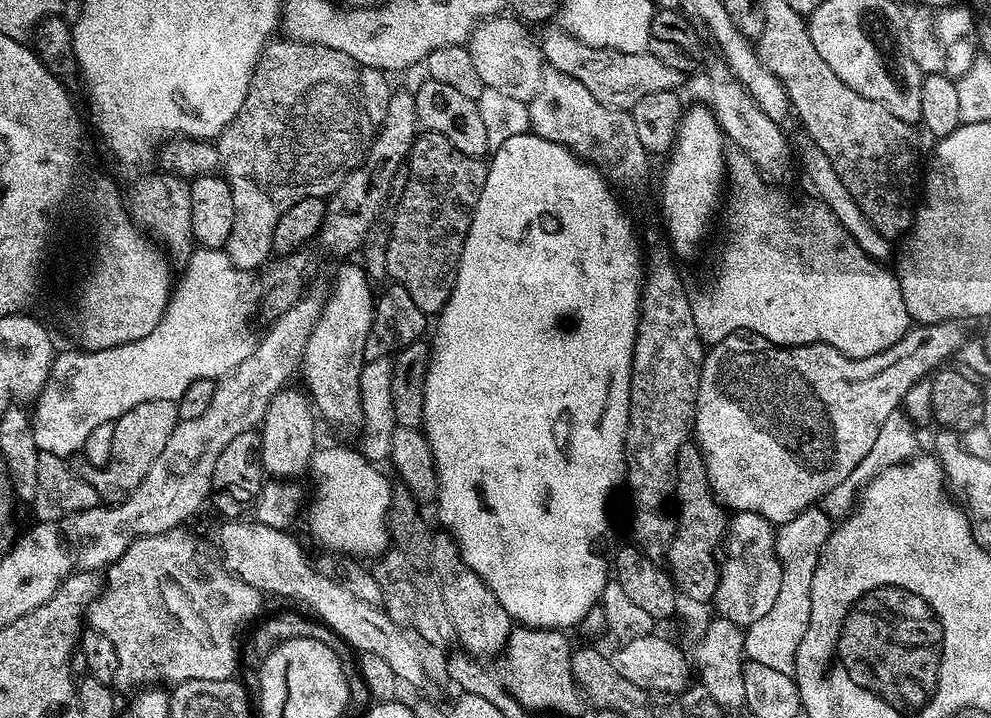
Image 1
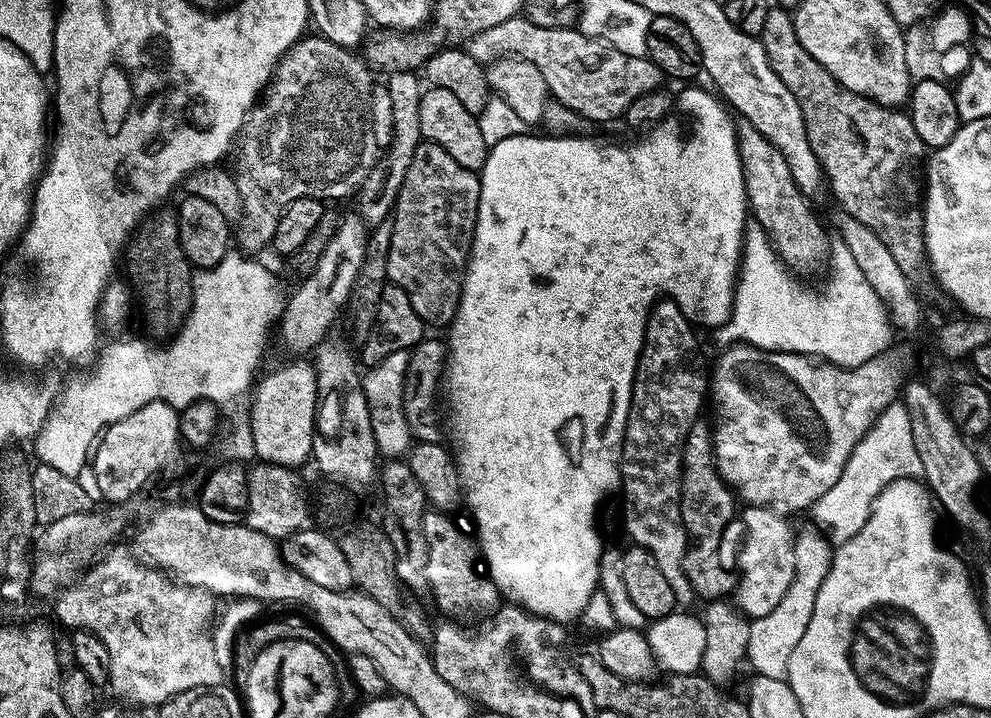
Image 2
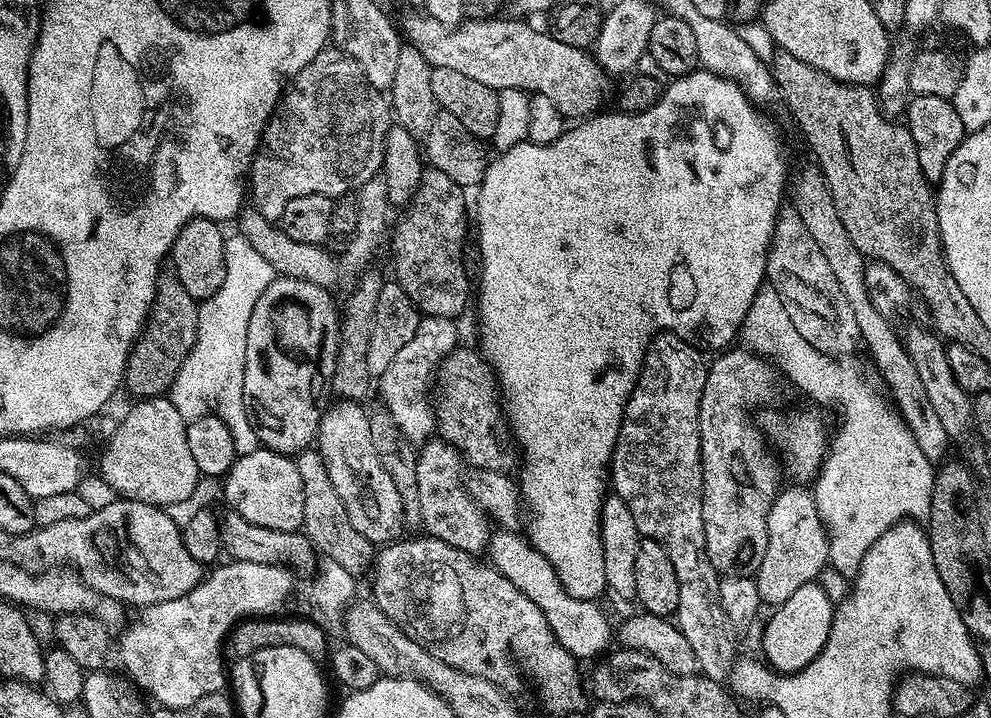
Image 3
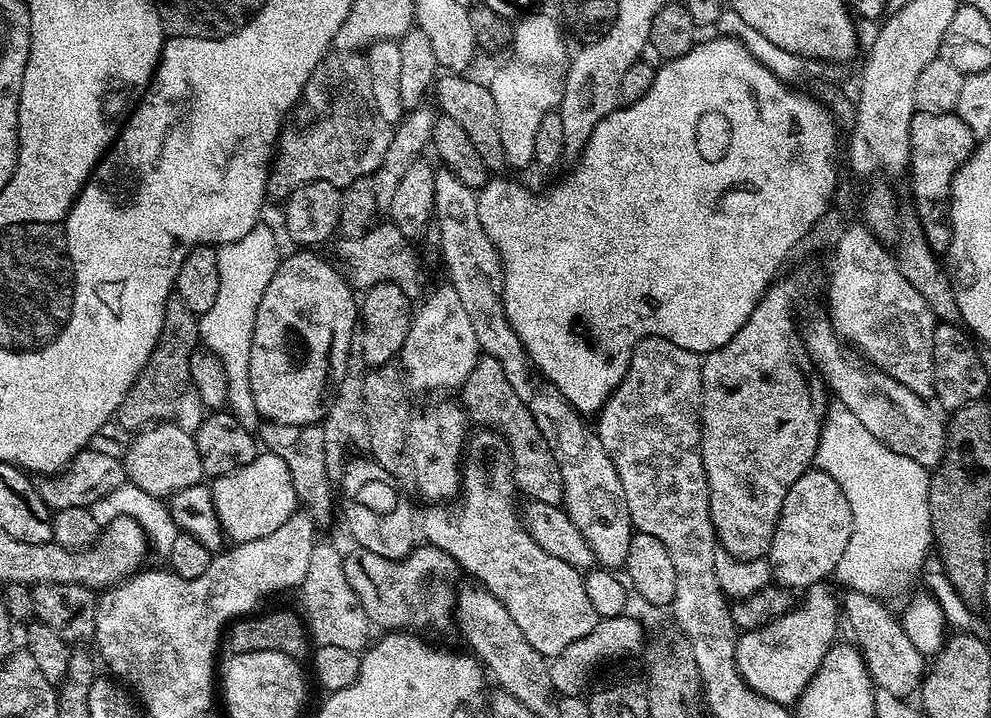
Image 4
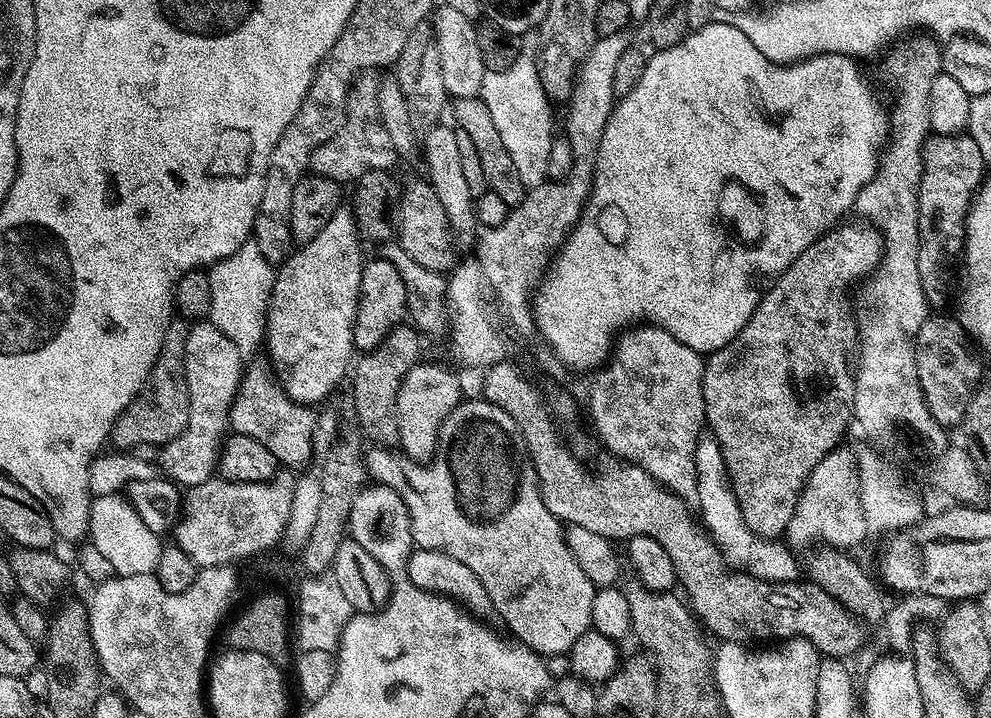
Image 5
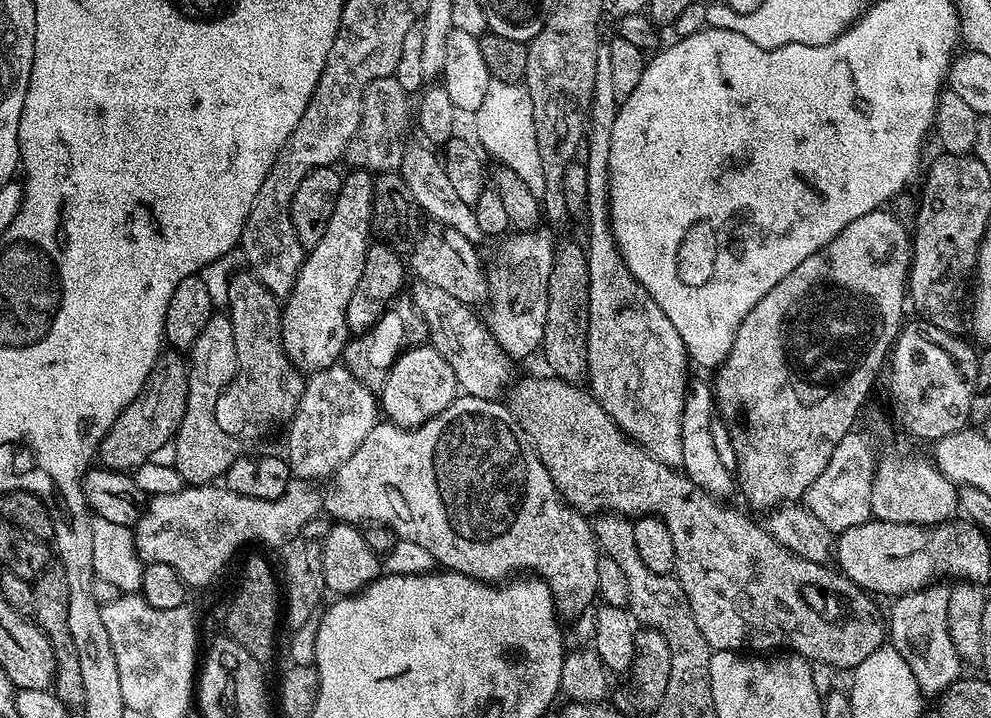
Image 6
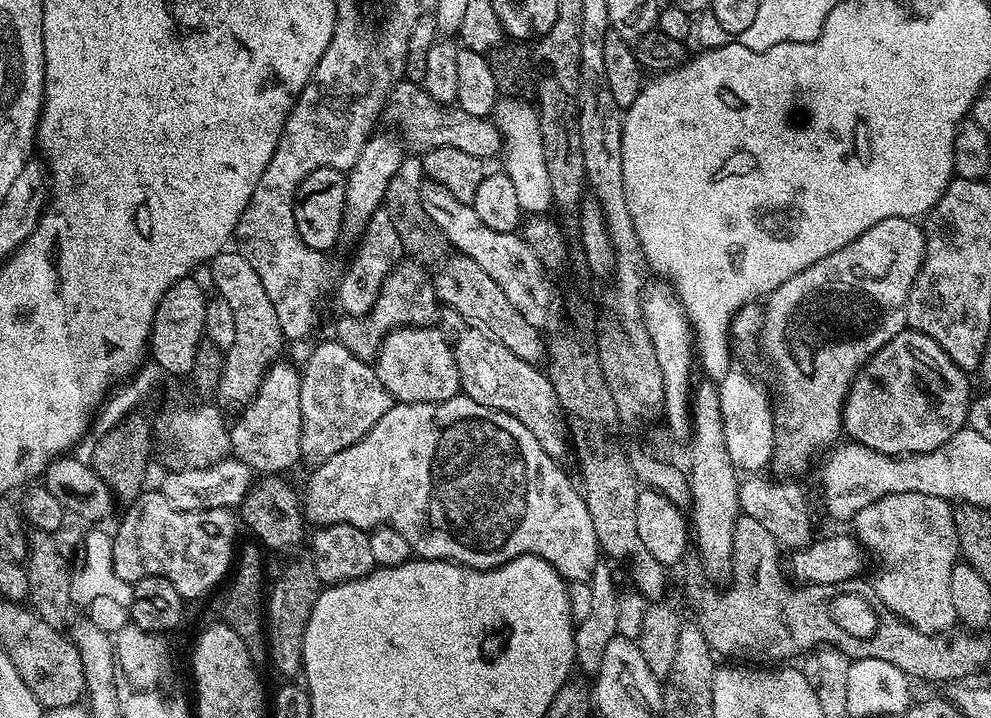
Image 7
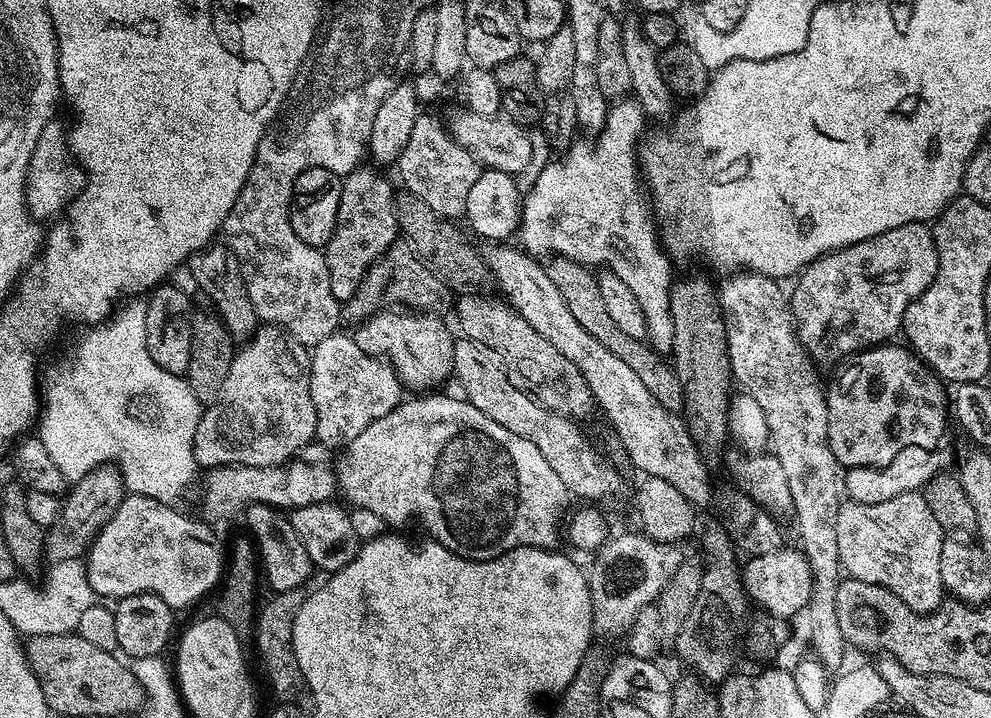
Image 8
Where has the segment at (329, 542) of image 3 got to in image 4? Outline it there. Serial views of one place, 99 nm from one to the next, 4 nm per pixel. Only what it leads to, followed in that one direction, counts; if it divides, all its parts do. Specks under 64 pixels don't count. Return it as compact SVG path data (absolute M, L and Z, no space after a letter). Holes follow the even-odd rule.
M264 422L259 425L258 440L267 451L278 454L278 458L282 458L282 462L286 462L286 466L290 470L290 478L294 482L297 501L307 511L311 512L317 525L324 526L324 523L332 516L334 484L326 470L326 446L324 445L323 427L320 424L286 426L285 424Z

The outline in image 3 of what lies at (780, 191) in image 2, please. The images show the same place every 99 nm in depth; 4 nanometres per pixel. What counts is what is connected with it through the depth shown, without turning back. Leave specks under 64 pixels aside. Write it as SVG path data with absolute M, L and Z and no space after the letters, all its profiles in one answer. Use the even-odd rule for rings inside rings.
M794 212L781 213L776 222L768 249L765 279L783 302L791 325L815 349L833 358L849 357L846 355L859 349L862 341L854 308L831 272L818 242Z

